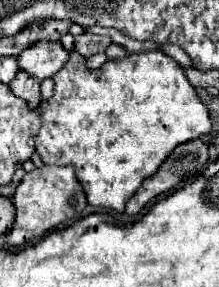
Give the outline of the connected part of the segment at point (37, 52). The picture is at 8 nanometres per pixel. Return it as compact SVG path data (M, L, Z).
M36 41L18 57L18 65L22 71L32 77L48 79L56 75L70 59L70 51L62 47L60 41Z

